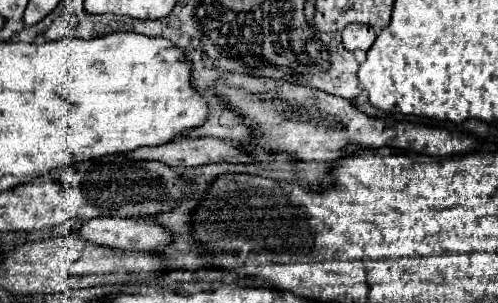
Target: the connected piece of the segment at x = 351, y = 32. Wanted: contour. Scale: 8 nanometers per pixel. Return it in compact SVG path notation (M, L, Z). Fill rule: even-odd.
M352 23L342 31L342 43L350 51L356 51L356 49L368 51L374 41L376 41L376 29L370 25Z

